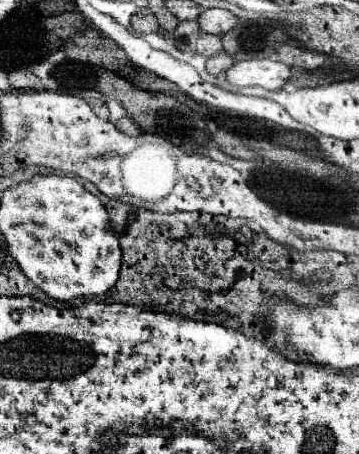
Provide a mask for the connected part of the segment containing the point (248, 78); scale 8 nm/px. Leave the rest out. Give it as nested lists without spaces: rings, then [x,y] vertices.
[[[249,59],[235,63],[225,77],[235,87],[259,85],[263,89],[283,89],[291,77],[291,67],[277,59]]]

